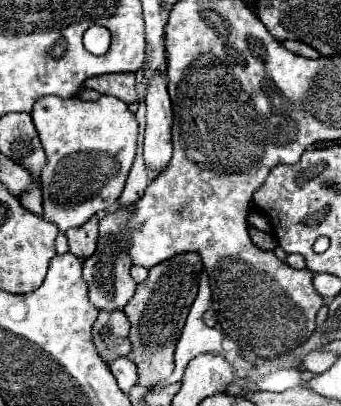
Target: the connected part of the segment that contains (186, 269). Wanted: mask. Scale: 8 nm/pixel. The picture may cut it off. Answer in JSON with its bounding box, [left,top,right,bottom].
[124,252,202,386]

